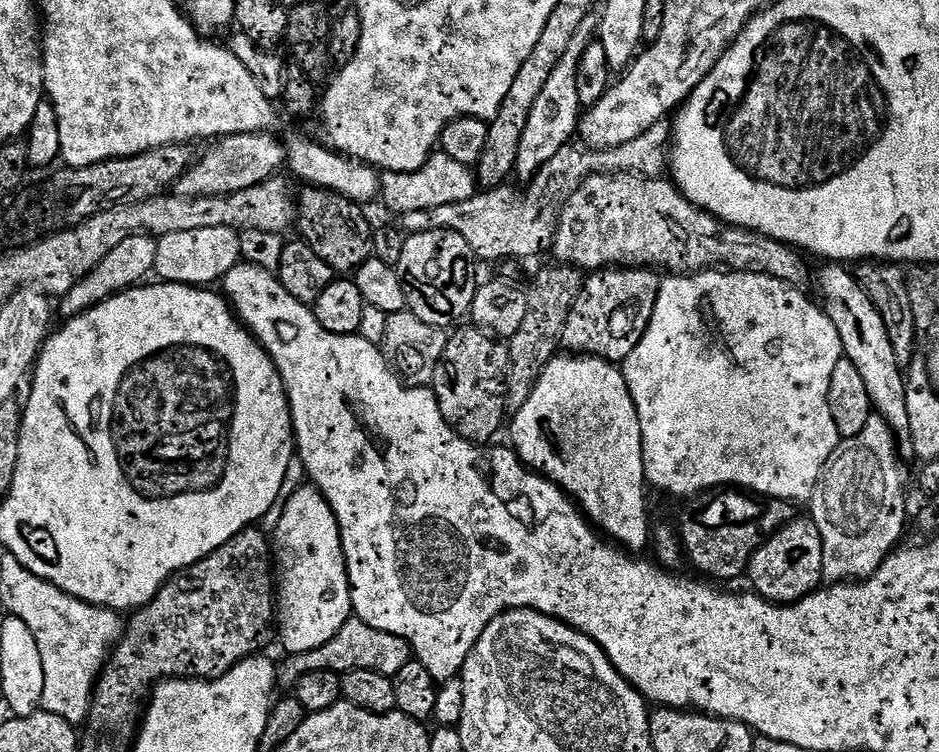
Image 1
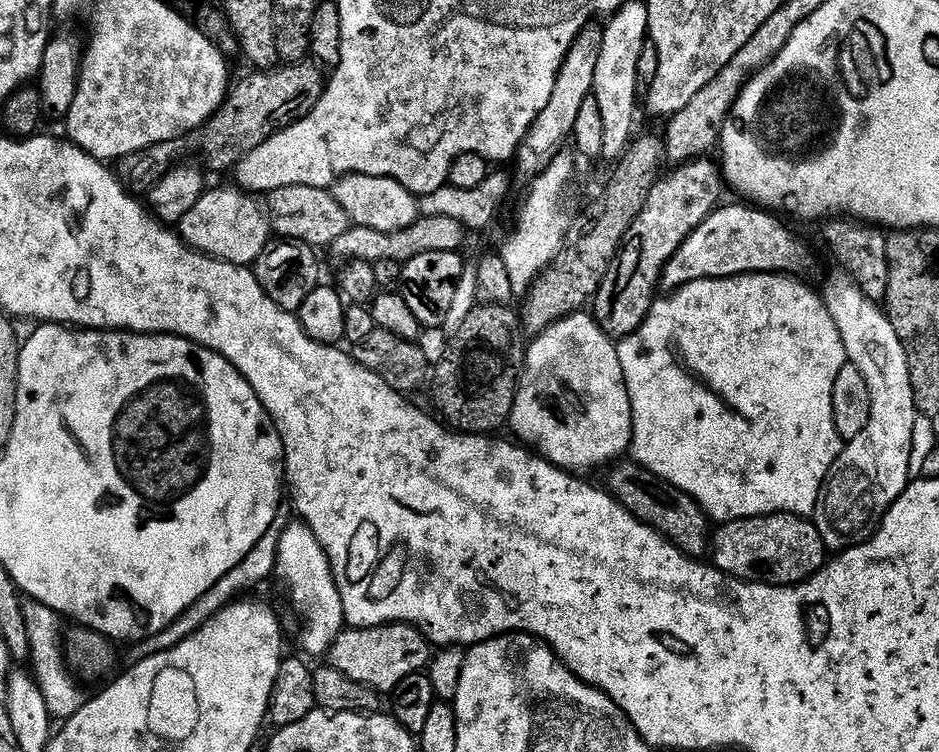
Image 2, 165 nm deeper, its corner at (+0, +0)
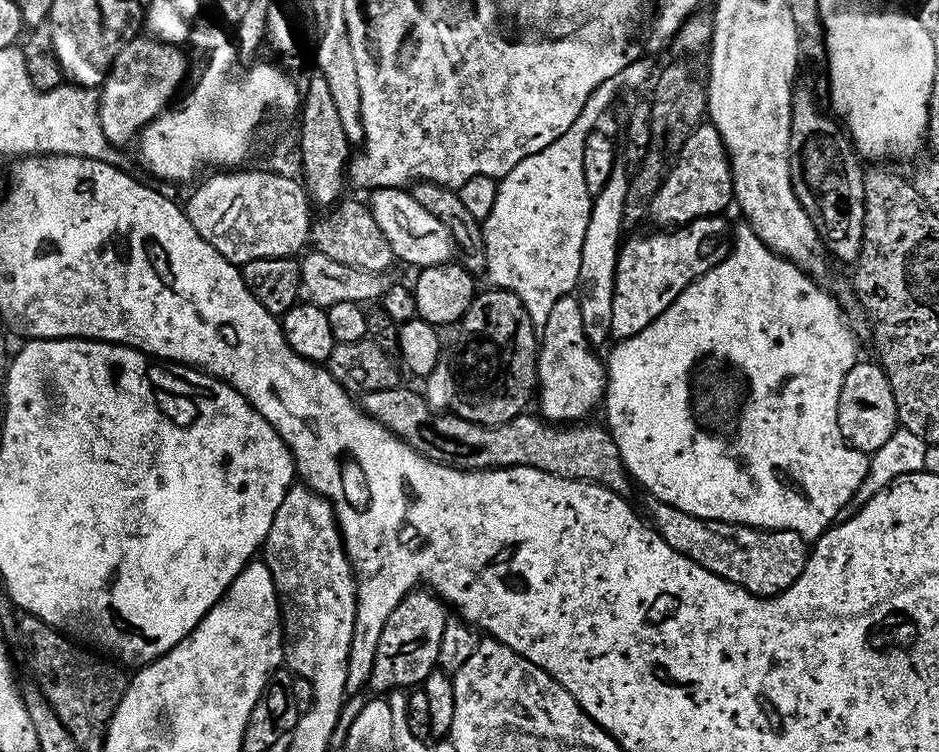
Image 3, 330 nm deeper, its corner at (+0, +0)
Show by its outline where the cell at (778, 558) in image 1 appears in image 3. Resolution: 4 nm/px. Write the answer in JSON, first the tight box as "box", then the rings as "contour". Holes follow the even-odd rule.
{"box":[647,498,810,598],"contour":[[[655,498],[647,502],[647,519],[671,548],[750,594],[765,598],[781,596],[806,570],[810,544],[797,532],[766,532],[763,528],[745,528],[742,524],[723,524],[721,520],[691,516]]]}

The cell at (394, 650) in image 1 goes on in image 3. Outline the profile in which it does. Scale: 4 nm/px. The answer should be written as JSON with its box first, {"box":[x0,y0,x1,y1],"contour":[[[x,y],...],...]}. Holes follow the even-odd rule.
{"box":[370,590,450,694],"contour":[[[428,590],[411,592],[402,601],[398,610],[390,614],[378,642],[370,677],[371,691],[376,691],[373,693],[388,694],[384,692],[396,692],[399,688],[416,690],[428,681],[430,674],[438,668],[442,638],[450,632],[448,612],[449,605]]]}

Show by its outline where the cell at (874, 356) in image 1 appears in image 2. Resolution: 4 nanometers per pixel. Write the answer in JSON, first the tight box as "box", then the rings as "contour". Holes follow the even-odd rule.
{"box":[660,202,812,294],"contour":[[[744,202],[736,203],[740,204],[725,203],[711,212],[698,230],[694,230],[694,234],[682,242],[674,258],[670,258],[664,267],[660,288],[666,290],[665,293],[671,294],[699,280],[725,280],[755,272],[800,274],[796,272],[811,266],[812,256],[807,248],[772,217],[775,215],[771,211]]]}

